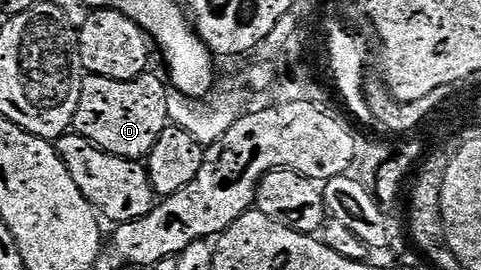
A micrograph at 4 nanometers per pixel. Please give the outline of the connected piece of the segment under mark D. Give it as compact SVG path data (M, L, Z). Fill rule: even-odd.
M144 75L132 81L118 81L84 76L81 83L81 103L77 103L74 132L82 135L97 148L124 157L126 161L146 158L153 143L157 143L161 131L169 128L169 89L164 78L160 77Z

